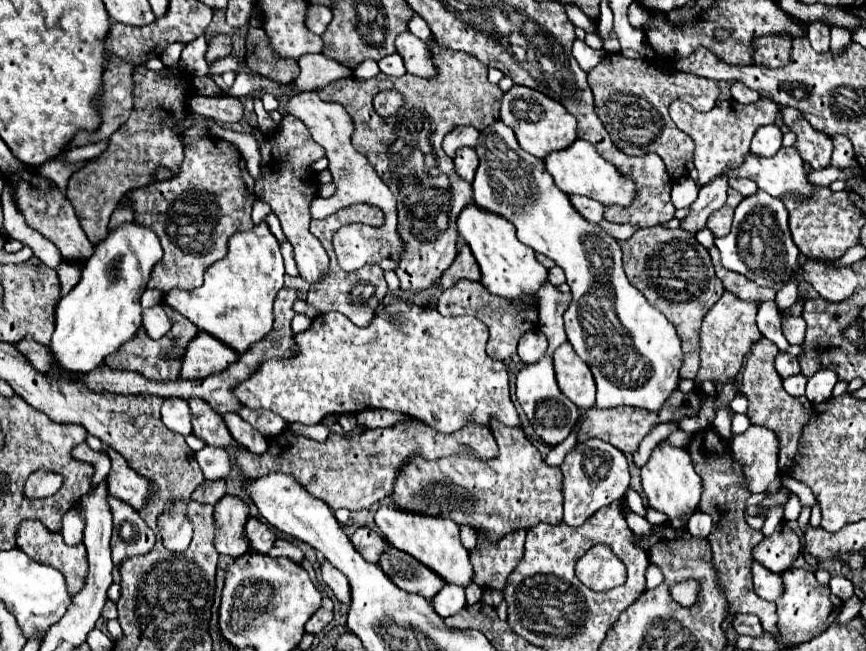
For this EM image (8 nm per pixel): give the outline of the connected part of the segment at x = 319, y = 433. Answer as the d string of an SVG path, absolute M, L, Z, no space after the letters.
M291 424L289 430L293 430L295 434L299 436L309 436L317 442L325 442L327 440L327 434L329 430L323 426L323 424L315 424L315 426L305 426L305 424Z

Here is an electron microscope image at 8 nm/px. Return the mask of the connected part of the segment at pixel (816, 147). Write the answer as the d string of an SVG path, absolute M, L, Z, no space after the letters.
M781 108L781 116L783 122L789 126L789 130L793 130L797 134L797 142L795 142L795 150L799 152L799 156L813 168L813 170L821 170L825 166L829 166L831 160L831 152L833 152L833 144L831 138L823 132L817 132L803 116L801 112L793 110L793 108Z

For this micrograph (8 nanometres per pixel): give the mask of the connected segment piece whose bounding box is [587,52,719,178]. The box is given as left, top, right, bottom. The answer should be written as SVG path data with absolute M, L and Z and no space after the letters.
M617 52L605 54L589 72L587 82L593 90L597 116L621 152L629 156L645 156L653 152L661 156L671 178L689 174L693 168L695 144L689 136L683 136L683 132L677 130L667 108L673 100L685 100L695 110L711 110L719 98L719 84L715 80L697 78L685 72L661 72L651 60L631 60Z

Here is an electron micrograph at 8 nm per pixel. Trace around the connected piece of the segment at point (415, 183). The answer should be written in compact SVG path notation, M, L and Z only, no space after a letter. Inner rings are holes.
M431 40L431 44L433 44L431 56L433 56L433 62L439 70L439 74L431 80L423 80L413 74L405 74L401 78L377 74L375 78L369 78L369 80L359 80L355 76L349 76L349 78L335 80L333 84L317 90L321 100L337 102L349 112L349 116L355 124L355 130L351 136L355 150L359 154L363 154L375 166L375 172L381 176L381 180L385 180L385 184L389 184L389 190L397 198L399 234L405 240L407 248L405 248L395 272L401 280L401 290L407 294L421 294L423 290L433 286L441 278L441 274L451 266L451 262L455 260L455 256L457 256L457 216L461 214L461 210L465 206L469 206L471 194L473 194L471 184L465 182L455 172L453 160L447 160L447 154L443 152L441 142L443 142L445 134L449 134L455 126L477 126L479 130L485 130L491 122L499 120L499 106L501 106L501 98L503 98L503 92L499 90L499 86L491 84L487 80L487 66L481 64L475 56L471 56L467 52L447 50L447 48L439 46L435 40ZM389 88L395 88L403 94L405 108L401 108L401 112L397 112L397 116L381 118L373 110L371 100L377 92L389 90Z

